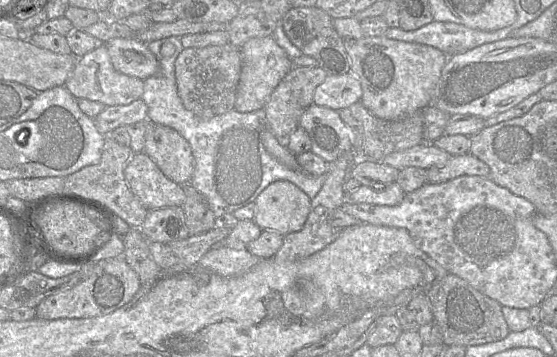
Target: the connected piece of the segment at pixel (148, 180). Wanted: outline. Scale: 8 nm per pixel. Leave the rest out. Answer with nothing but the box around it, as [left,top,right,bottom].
[124,153,185,210]

